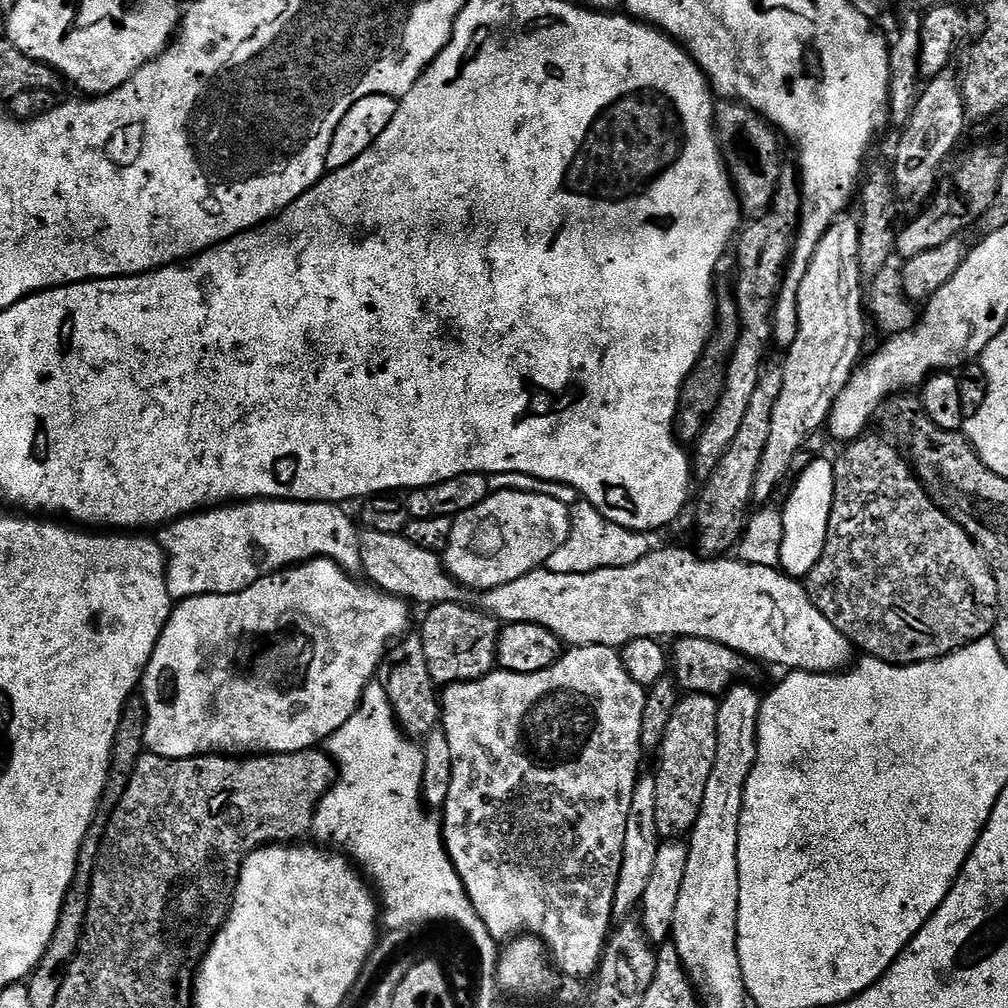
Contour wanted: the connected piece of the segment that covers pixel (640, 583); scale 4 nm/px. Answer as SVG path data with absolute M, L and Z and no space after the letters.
M657 547L650 554L646 554L646 558L642 558L630 566L594 570L586 574L554 574L553 572L549 572L547 567L537 568L535 572L526 574L514 582L506 582L497 588L487 589L487 591L481 595L484 597L478 601L478 604L488 615L495 616L497 620L504 624L537 624L538 626L546 626L546 630L553 632L560 641L568 646L601 644L607 648L619 650L624 647L626 642L634 642L634 638L646 638L647 636L653 638L665 638L664 636L672 636L671 638L693 636L694 638L706 638L710 642L718 642L722 646L726 646L730 650L740 653L741 656L747 658L749 661L765 660L768 664L777 664L778 667L784 668L783 670L830 672L835 674L847 669L849 665L853 663L854 655L852 656L852 652L854 653L854 645L840 633L838 626L834 626L834 622L830 622L830 618L826 618L826 614L822 614L822 610L818 610L818 606L814 606L814 602L808 596L807 587L805 587L799 579L789 576L787 572L780 568L754 566L739 558L733 558L733 560L728 560L732 558L702 559L697 556L697 553L693 551L691 547L689 548L690 549Z

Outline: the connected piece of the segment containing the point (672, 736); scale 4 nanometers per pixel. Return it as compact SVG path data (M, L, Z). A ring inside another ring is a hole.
M694 692L680 699L676 703L674 714L670 714L670 726L666 726L664 741L658 749L658 755L661 756L660 769L654 772L657 786L657 826L661 837L683 837L691 833L692 827L698 822L702 798L706 798L706 781L710 779L710 770L714 770L714 754L718 750L719 709L717 697Z

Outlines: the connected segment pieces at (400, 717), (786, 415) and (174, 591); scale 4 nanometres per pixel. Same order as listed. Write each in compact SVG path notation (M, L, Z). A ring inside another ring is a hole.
M419 634L407 636L389 647L378 676L405 737L427 738L431 732L437 731L441 723L442 700L438 695L438 685L432 680L430 666L426 666L426 650L422 646L422 638Z
M852 214L841 216L828 227L822 242L818 242L806 278L802 278L798 292L798 338L786 350L782 394L774 402L770 438L762 462L758 462L753 505L764 506L771 501L768 499L775 494L776 487L790 476L794 458L807 445L808 436L827 425L833 402L857 371L860 351L864 348L864 318L866 322L866 288L858 262L859 241L859 219Z
M257 498L232 502L227 506L212 506L207 510L181 516L179 520L161 527L158 543L164 549L168 569L168 593L180 600L191 596L229 596L238 594L254 582L275 572L302 564L306 560L333 560L349 574L361 571L360 537L356 524L339 504L311 504L301 500L269 500Z

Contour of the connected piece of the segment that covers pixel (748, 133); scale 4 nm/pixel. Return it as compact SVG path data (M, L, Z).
M721 99L715 105L714 123L720 154L728 175L732 177L732 187L738 193L743 215L748 218L761 216L770 206L780 185L780 133L760 113L734 100Z

